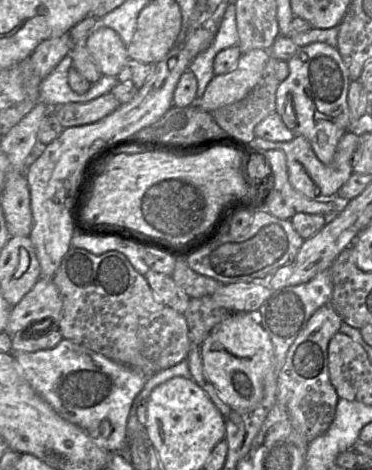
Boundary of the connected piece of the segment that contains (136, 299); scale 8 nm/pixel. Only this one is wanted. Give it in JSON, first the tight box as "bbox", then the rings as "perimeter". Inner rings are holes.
{"bbox":[53,247,192,376],"perimeter":[[[70,247],[53,277],[63,306],[58,328],[63,339],[70,340],[149,376],[186,359],[192,344],[184,314],[156,300],[147,280],[138,273],[125,255],[108,251],[102,255]]]}

